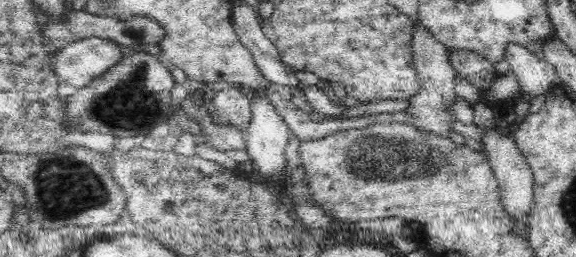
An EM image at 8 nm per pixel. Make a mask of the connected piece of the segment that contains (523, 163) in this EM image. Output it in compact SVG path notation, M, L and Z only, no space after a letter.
M495 125L489 130L482 129L482 131L484 131L482 142L484 143L484 149L486 149L488 162L498 181L501 205L503 206L503 209L511 215L513 222L515 222L512 225L512 232L518 233L518 235L523 235L523 233L528 234L529 226L527 217L533 199L532 171L527 160L518 150L514 138L512 136L509 138L499 136L497 132L499 128L499 126Z

